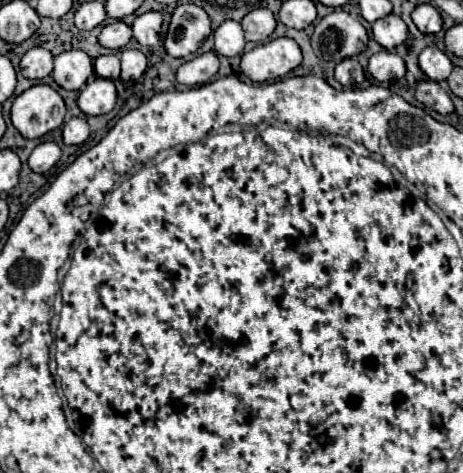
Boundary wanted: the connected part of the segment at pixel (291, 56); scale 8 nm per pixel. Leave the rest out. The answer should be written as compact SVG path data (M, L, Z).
M273 39L241 57L241 71L255 83L285 77L301 65L301 49L293 39Z

